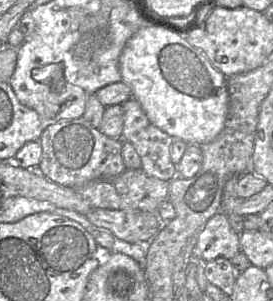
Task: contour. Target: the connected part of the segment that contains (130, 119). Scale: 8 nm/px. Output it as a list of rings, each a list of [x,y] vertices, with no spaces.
[[[131,98],[123,104],[124,124],[122,140],[132,144],[141,158],[141,169],[149,176],[170,181],[177,176],[170,158],[174,139],[154,126],[140,103]]]

